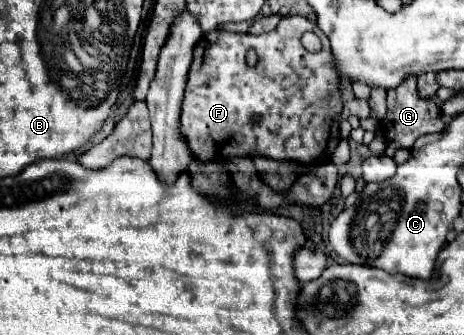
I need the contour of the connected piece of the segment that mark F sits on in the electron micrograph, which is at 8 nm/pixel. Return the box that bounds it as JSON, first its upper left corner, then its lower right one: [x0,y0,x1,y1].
[182,16,340,164]

